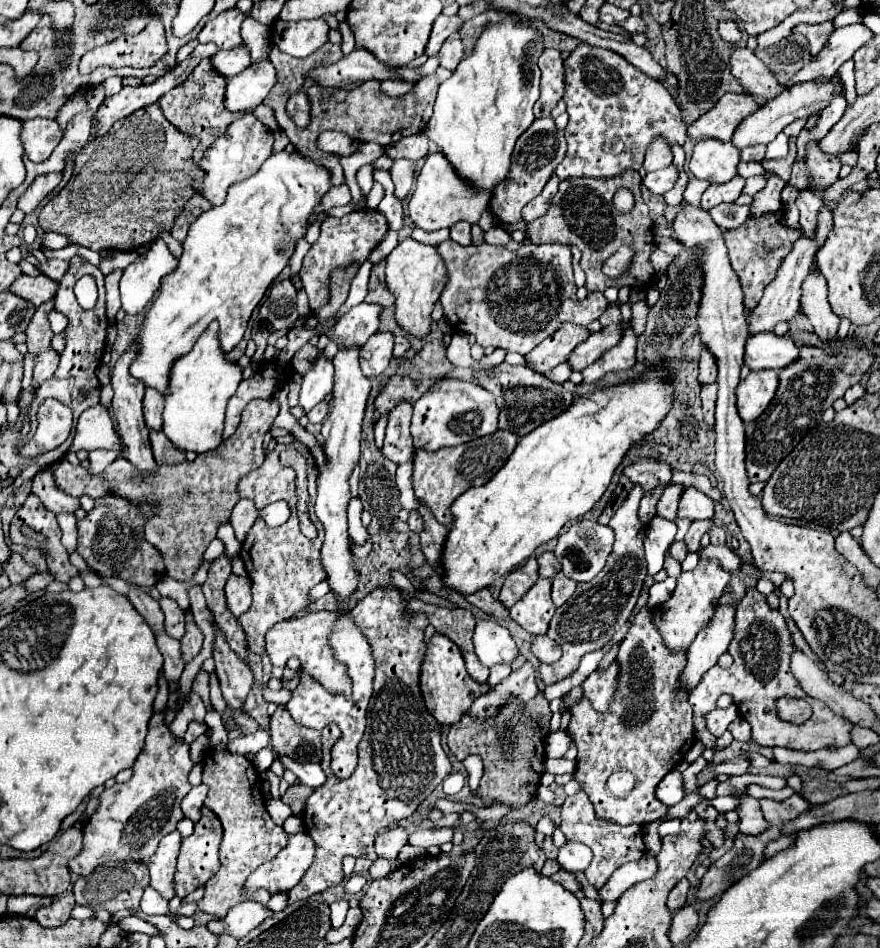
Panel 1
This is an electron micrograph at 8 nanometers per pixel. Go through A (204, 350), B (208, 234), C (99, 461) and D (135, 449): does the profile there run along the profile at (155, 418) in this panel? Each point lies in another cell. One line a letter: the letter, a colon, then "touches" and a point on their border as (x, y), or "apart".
A: touches (162, 413)
B: touches (155, 390)
C: apart
D: touches (142, 411)

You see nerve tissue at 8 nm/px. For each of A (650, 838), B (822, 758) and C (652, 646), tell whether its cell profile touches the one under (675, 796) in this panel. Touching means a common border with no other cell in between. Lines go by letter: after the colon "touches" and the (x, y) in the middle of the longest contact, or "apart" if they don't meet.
A: apart
B: apart
C: touches (657, 785)

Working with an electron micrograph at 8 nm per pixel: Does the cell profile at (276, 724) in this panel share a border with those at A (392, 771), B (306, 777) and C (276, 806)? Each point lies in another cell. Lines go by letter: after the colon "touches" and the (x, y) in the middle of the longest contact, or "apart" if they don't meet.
A: touches (320, 747)
B: touches (298, 763)
C: apart

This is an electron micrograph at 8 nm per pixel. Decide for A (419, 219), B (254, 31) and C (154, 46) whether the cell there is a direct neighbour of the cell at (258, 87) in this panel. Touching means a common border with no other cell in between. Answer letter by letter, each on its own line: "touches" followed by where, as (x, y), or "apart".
A: apart
B: touches (259, 61)
C: apart

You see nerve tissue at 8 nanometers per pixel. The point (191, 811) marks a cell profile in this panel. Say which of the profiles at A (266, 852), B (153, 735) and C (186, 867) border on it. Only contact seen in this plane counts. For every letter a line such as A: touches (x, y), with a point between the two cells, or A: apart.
A: touches (207, 792)
B: touches (181, 801)
C: touches (201, 814)

